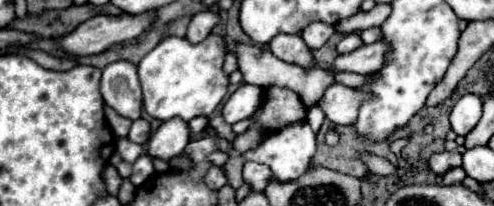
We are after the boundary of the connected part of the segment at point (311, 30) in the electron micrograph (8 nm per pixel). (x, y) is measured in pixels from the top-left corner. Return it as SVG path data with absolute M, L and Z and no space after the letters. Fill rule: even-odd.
M313 21L311 25L307 25L303 31L301 31L301 37L303 41L307 43L309 49L319 49L321 45L325 45L325 41L333 35L333 25L327 25L323 21Z

